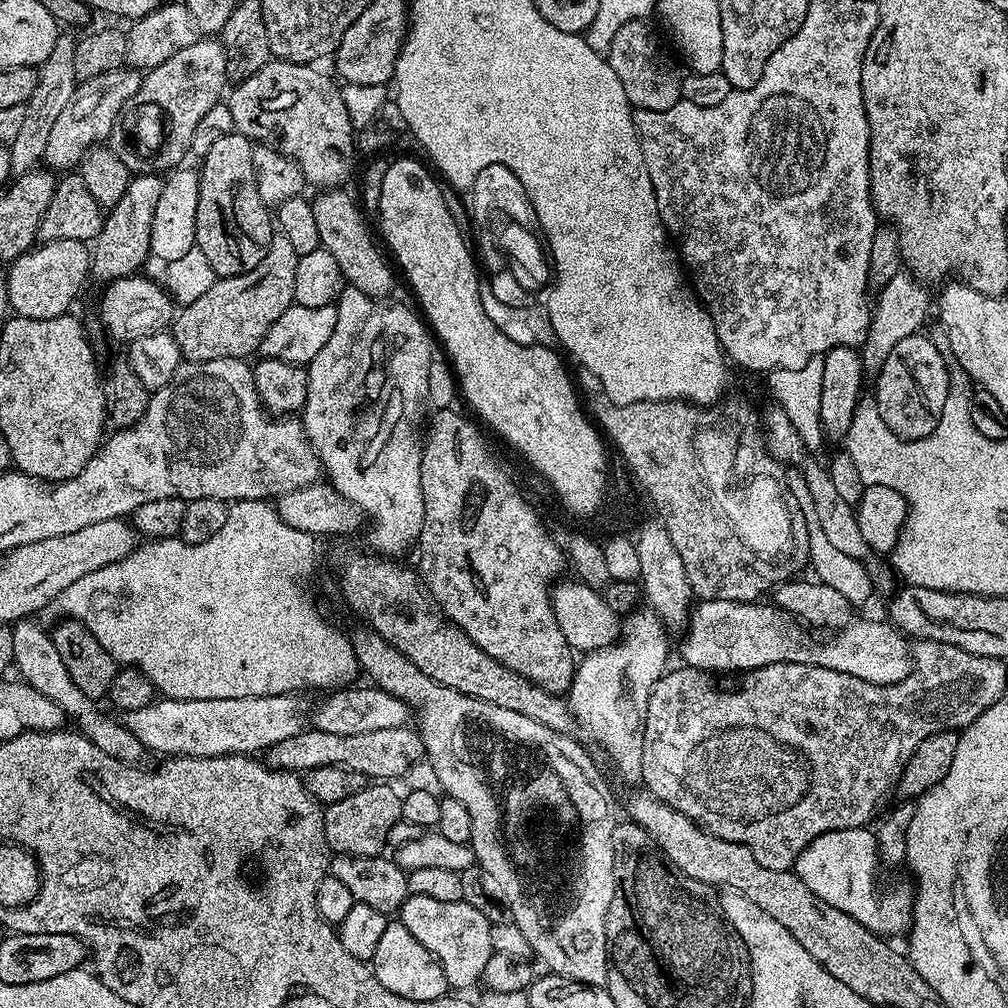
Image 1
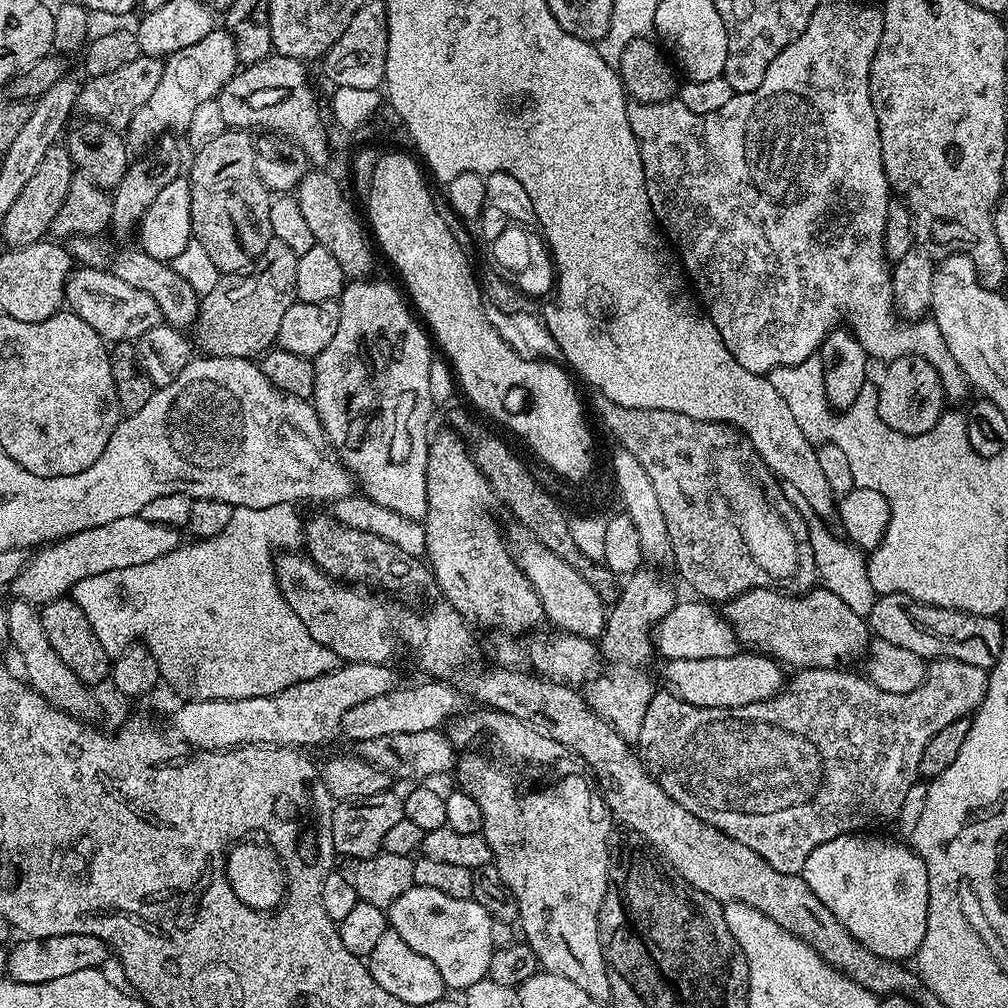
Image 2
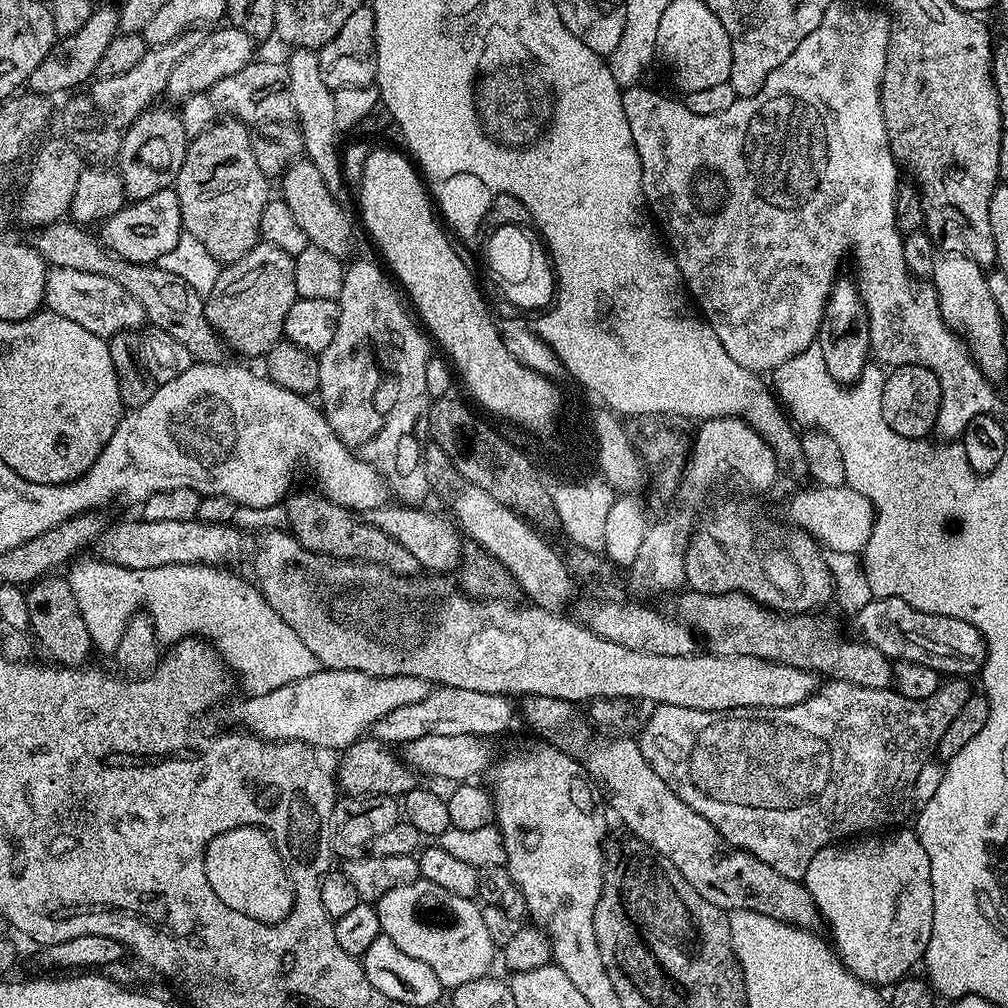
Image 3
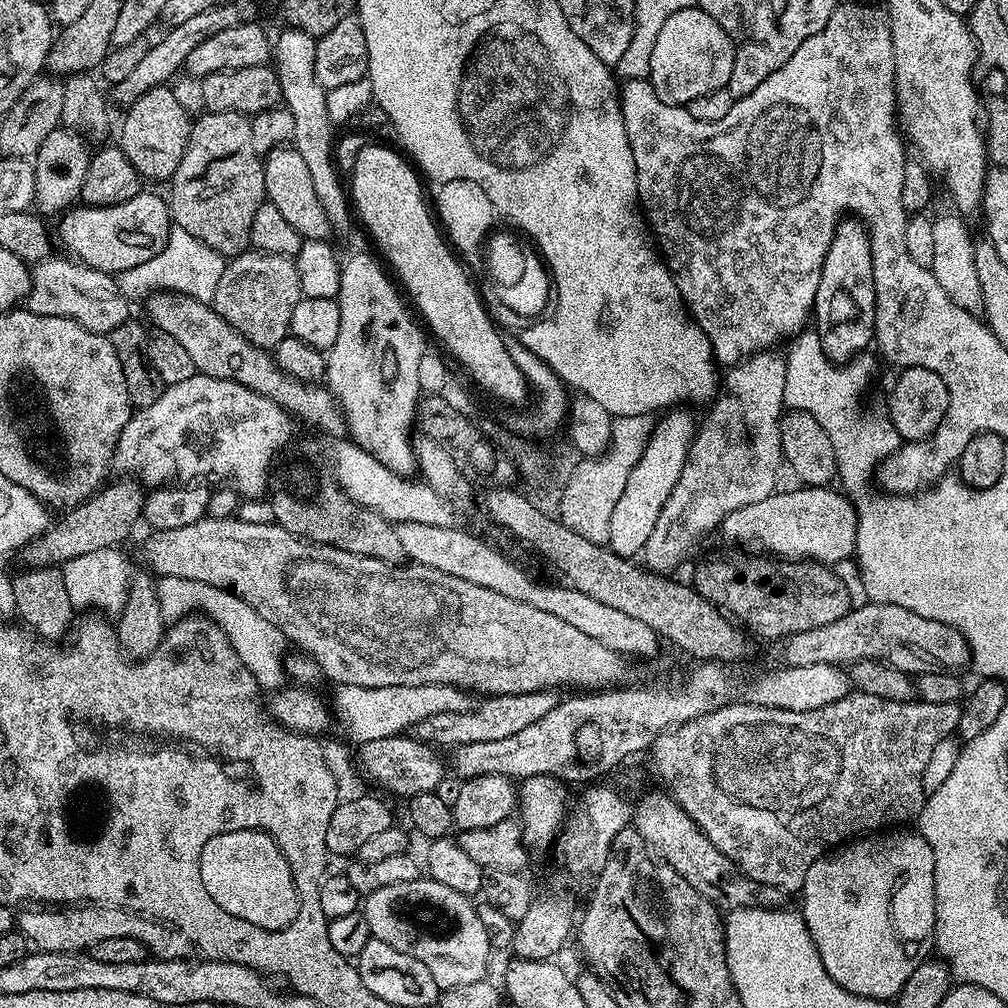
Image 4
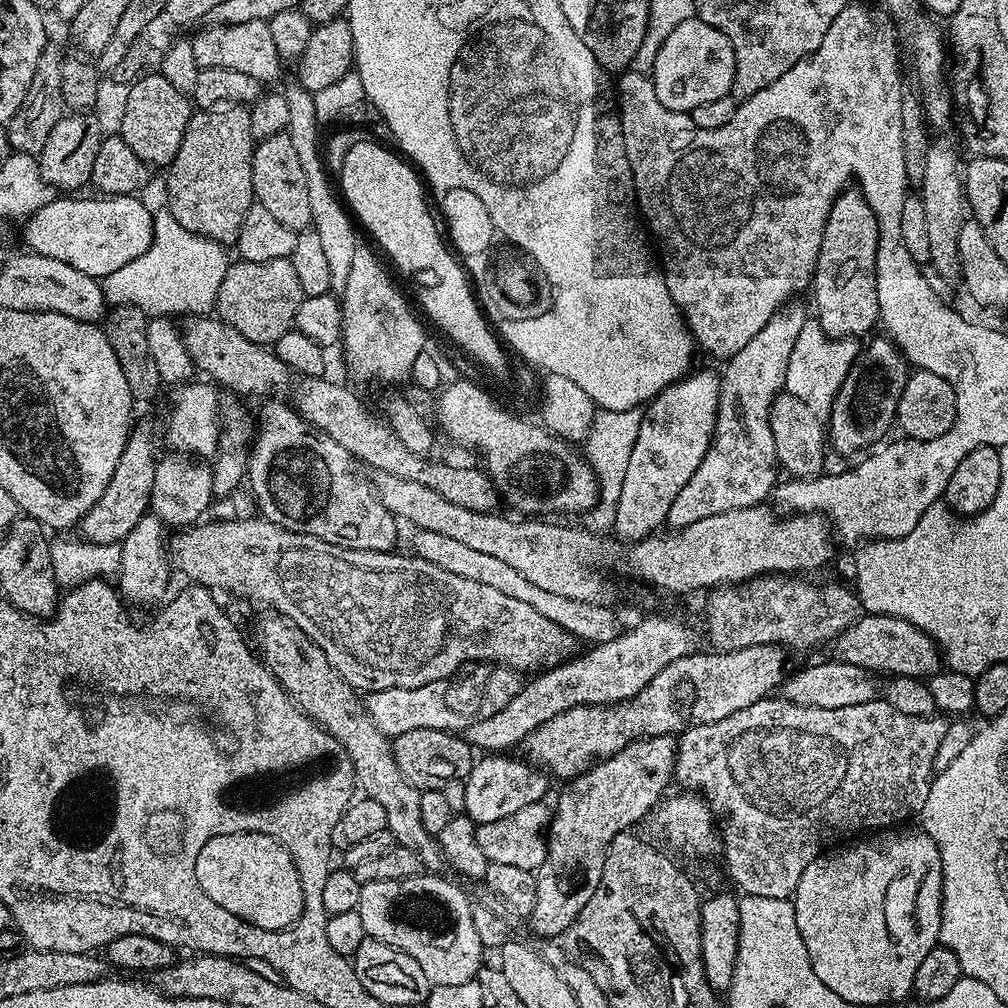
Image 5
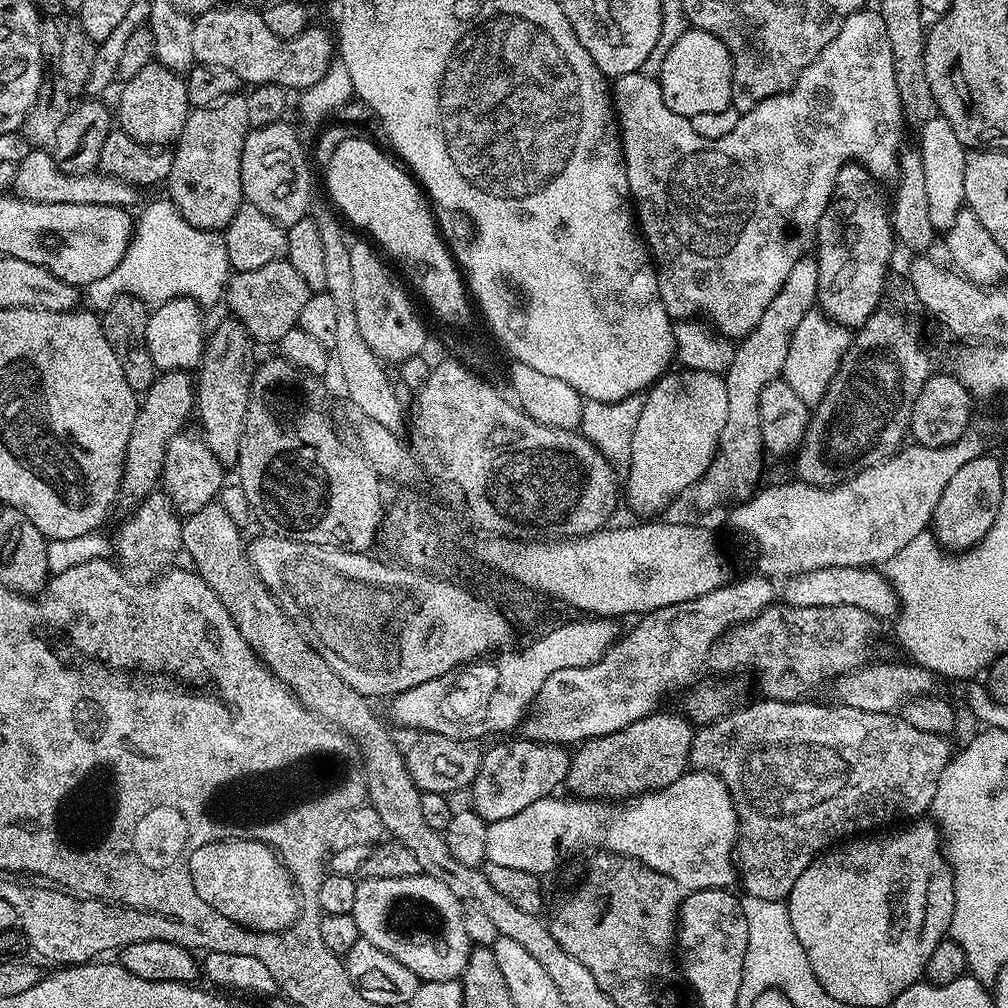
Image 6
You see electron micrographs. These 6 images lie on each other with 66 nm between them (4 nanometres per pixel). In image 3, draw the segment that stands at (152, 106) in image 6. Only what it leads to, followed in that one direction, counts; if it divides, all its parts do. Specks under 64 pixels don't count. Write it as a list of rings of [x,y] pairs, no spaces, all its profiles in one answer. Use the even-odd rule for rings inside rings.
[[[153,106],[138,119],[123,129],[120,138],[118,171],[123,178],[124,194],[129,201],[145,200],[158,190],[166,190],[175,185],[178,170],[186,162],[190,143],[186,130],[180,121],[179,111]]]

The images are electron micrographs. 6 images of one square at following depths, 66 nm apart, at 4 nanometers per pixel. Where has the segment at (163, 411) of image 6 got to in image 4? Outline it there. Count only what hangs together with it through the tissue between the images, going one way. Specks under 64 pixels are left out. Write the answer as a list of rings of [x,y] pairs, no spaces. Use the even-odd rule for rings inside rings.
[[[116,478],[111,482],[105,483],[100,491],[94,496],[89,496],[87,500],[76,505],[74,508],[67,509],[60,521],[49,523],[47,530],[41,535],[34,537],[33,540],[21,549],[20,556],[24,558],[24,564],[30,568],[55,568],[62,566],[70,558],[78,558],[81,554],[91,554],[93,550],[106,550],[123,545],[123,540],[136,528],[136,523],[141,523],[144,514],[144,497],[146,495],[145,485],[135,478]]]

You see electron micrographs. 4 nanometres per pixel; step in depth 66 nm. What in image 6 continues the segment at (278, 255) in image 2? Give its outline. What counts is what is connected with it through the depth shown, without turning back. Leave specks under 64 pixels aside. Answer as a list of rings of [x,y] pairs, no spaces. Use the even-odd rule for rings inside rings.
[[[287,258],[270,262],[258,270],[237,272],[229,279],[226,289],[226,305],[233,317],[242,322],[253,341],[279,345],[282,334],[288,333],[300,323],[302,306],[306,306],[310,289],[302,282],[298,270],[290,266]]]

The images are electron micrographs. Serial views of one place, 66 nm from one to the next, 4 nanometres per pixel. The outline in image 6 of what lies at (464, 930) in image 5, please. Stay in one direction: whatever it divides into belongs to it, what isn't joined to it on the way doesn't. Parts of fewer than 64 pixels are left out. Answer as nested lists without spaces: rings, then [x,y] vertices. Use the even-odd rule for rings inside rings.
[[[425,876],[400,877],[400,878],[378,878],[377,880],[361,879],[356,885],[358,895],[354,897],[354,910],[352,917],[354,922],[358,922],[358,930],[361,937],[365,938],[372,946],[382,950],[383,953],[388,954],[390,958],[397,959],[402,965],[406,966],[408,970],[414,970],[414,974],[421,982],[426,980],[454,980],[463,977],[464,967],[468,961],[468,955],[472,953],[473,943],[470,937],[466,934],[466,922],[464,921],[464,904],[450,892],[449,887],[442,885],[437,879]]]

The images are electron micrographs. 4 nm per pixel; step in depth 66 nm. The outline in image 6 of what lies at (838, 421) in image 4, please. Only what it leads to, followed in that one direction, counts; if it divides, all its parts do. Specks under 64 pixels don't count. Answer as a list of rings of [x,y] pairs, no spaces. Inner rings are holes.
[[[813,310],[798,322],[798,330],[794,330],[794,338],[790,338],[790,348],[786,350],[786,362],[782,379],[790,389],[798,394],[809,406],[817,404],[824,396],[832,375],[838,370],[840,359],[846,349],[852,345],[853,333],[846,326],[835,324],[829,316],[819,310]]]

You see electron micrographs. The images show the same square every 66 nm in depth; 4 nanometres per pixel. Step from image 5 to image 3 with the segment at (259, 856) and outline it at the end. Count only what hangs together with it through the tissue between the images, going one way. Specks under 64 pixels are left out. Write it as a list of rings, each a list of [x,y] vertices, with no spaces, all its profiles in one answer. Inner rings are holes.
[[[236,827],[216,835],[204,853],[204,869],[211,889],[224,905],[263,924],[276,924],[293,906],[292,878],[272,838],[264,829]]]

